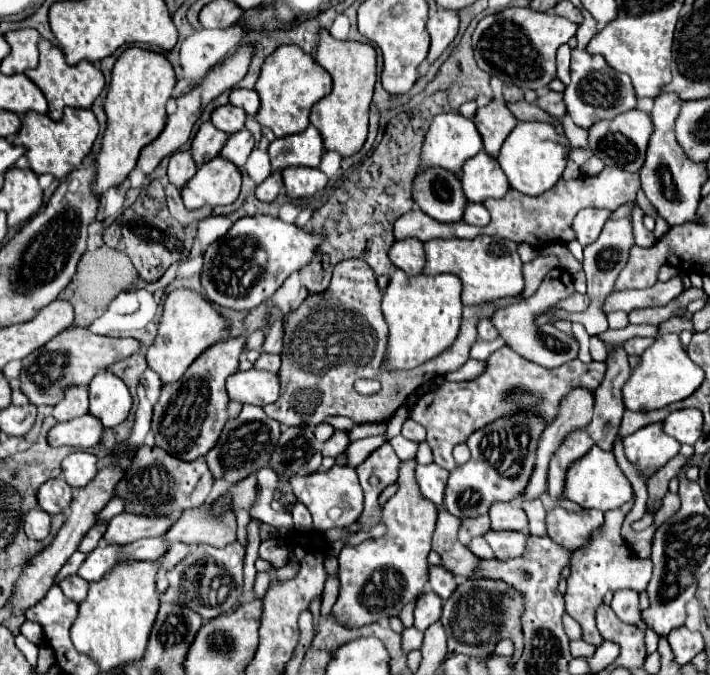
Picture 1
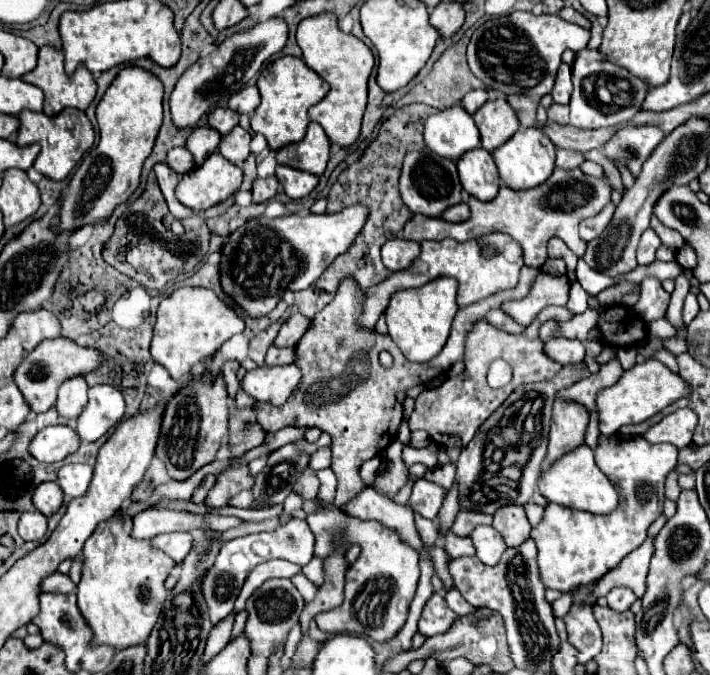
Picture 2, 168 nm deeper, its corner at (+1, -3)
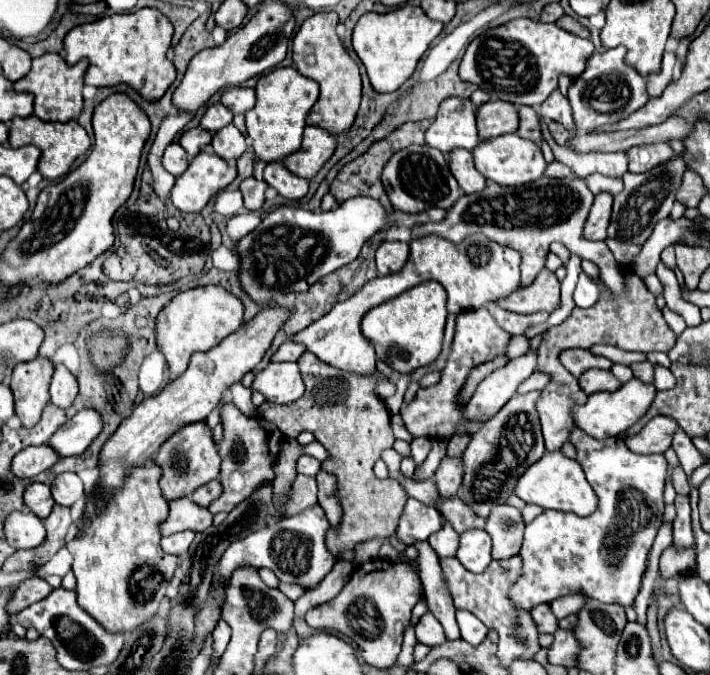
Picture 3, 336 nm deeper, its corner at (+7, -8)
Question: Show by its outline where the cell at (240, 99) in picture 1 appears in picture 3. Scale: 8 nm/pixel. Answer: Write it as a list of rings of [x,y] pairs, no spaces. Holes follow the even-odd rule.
[[[232,87],[222,93],[222,105],[230,109],[234,115],[236,113],[248,113],[254,107],[254,89],[244,89],[244,87]]]

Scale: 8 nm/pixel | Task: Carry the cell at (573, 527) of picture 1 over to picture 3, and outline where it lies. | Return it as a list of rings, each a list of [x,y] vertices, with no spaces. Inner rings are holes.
[[[574,429],[570,435],[570,441],[578,449],[576,461],[582,465],[586,479],[590,481],[590,485],[594,487],[600,499],[598,509],[588,517],[578,517],[574,513],[562,513],[562,511],[548,509],[540,513],[532,523],[526,525],[524,543],[520,549],[524,567],[522,567],[520,579],[510,589],[510,599],[516,603],[516,607],[532,609],[534,605],[550,603],[570,593],[584,593],[602,603],[618,603],[622,607],[628,607],[632,605],[640,589],[640,581],[646,569],[646,557],[662,525],[662,511],[664,511],[662,493],[664,493],[668,463],[664,455],[632,453],[626,447],[622,437],[608,437],[608,439],[598,441],[586,435],[582,429]]]

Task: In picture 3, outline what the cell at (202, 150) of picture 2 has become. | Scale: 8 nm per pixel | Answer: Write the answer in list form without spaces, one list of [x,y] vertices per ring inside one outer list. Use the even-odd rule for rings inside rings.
[[[202,127],[188,129],[180,135],[180,145],[188,153],[188,157],[196,157],[198,153],[202,153],[210,145],[210,141],[212,141],[212,133],[208,133]]]

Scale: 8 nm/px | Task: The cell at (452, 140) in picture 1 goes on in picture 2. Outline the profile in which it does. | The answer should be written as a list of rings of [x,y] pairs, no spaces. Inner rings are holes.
[[[462,102],[432,114],[424,130],[426,146],[438,156],[458,160],[466,150],[480,146],[480,132],[474,118],[464,110]]]

